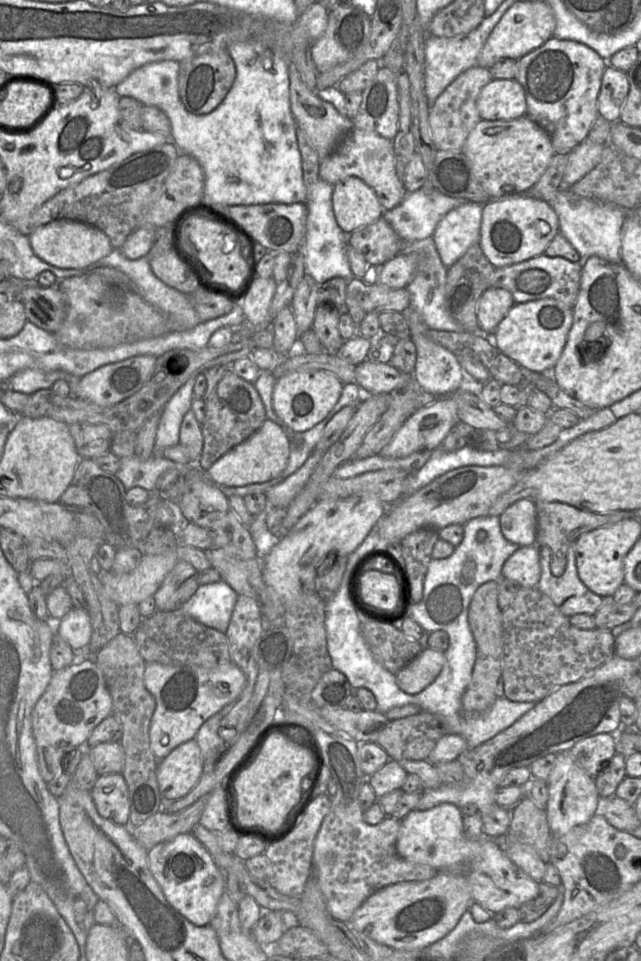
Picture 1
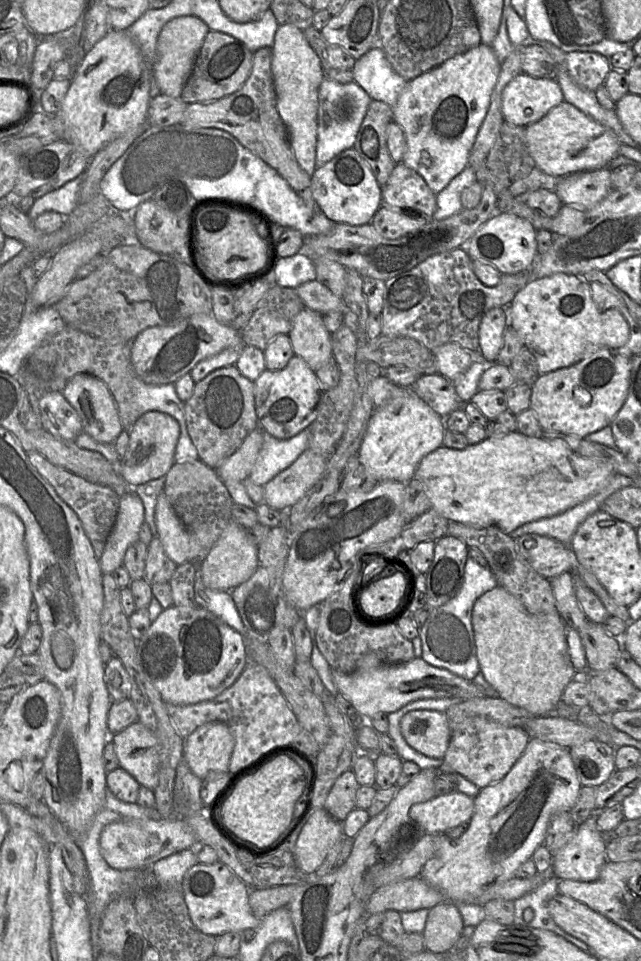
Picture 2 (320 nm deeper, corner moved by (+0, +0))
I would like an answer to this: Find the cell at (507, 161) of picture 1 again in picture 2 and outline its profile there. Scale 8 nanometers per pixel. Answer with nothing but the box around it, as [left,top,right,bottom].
[525,101,621,177]

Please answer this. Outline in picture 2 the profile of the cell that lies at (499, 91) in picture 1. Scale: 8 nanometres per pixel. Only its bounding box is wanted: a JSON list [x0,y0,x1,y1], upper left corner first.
[502,74,564,127]

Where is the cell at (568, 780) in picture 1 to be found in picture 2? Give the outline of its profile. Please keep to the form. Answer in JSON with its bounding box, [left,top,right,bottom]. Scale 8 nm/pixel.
[553,817,607,880]

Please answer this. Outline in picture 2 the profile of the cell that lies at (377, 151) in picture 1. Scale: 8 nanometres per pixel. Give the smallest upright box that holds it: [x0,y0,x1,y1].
[381,163,437,219]

